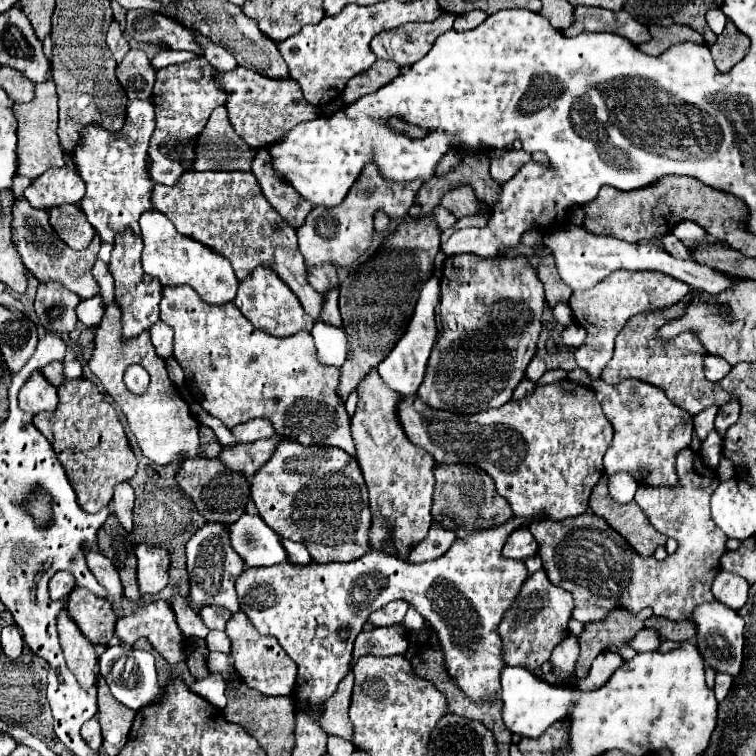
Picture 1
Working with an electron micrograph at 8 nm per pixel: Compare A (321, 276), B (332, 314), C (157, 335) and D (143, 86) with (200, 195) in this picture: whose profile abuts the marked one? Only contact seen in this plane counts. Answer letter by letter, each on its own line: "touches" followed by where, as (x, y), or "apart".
A: touches (310, 284)
B: touches (321, 307)
C: apart
D: apart

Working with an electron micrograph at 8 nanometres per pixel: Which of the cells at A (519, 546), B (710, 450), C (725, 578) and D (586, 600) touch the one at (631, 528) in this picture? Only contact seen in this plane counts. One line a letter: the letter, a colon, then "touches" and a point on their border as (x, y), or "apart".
A: apart
B: apart
C: apart
D: touches (619, 533)

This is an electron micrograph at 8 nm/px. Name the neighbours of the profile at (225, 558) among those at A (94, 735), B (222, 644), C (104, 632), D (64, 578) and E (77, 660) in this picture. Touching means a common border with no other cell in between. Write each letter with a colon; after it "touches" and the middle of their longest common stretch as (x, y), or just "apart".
A: apart
B: apart
C: apart
D: apart
E: apart

